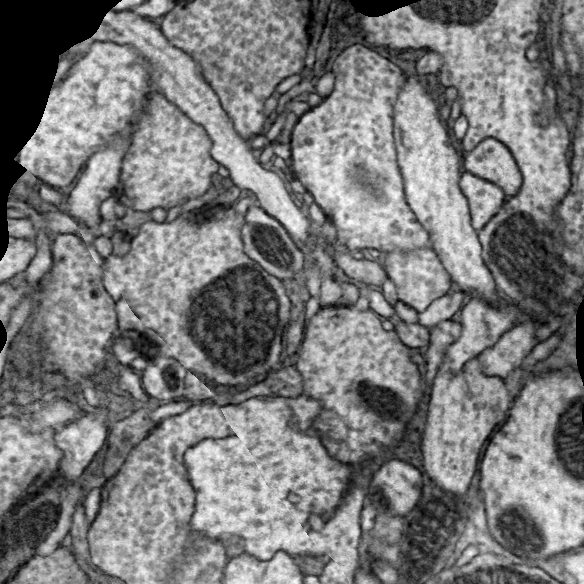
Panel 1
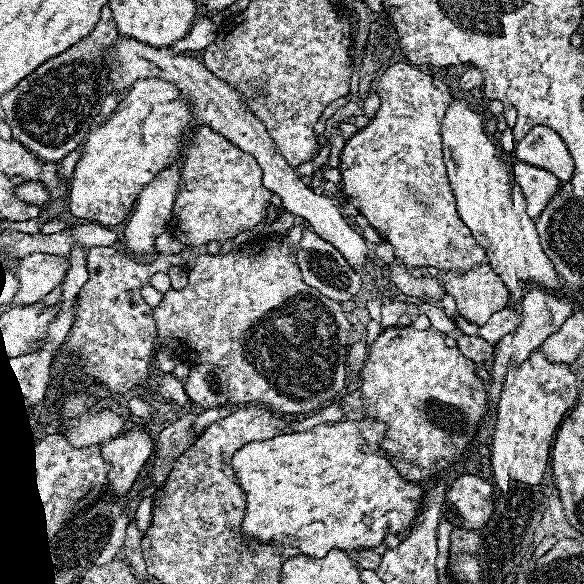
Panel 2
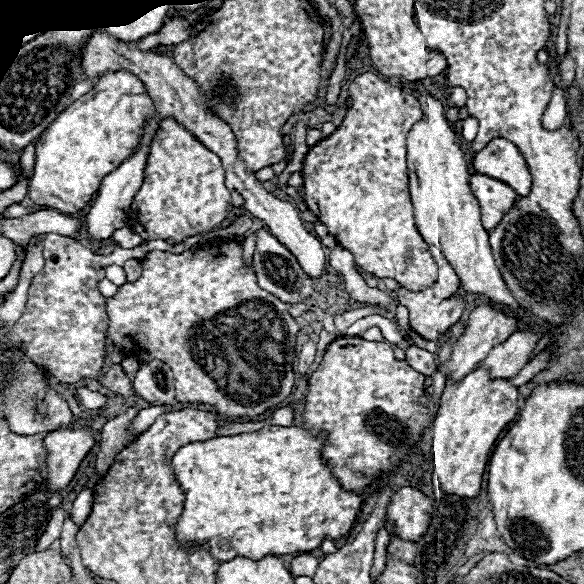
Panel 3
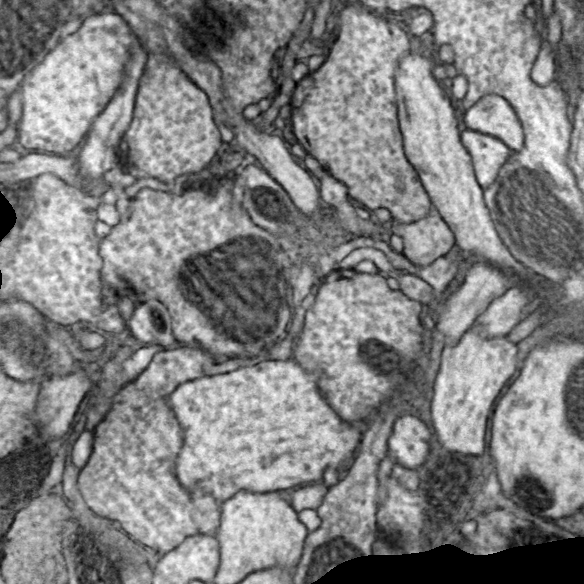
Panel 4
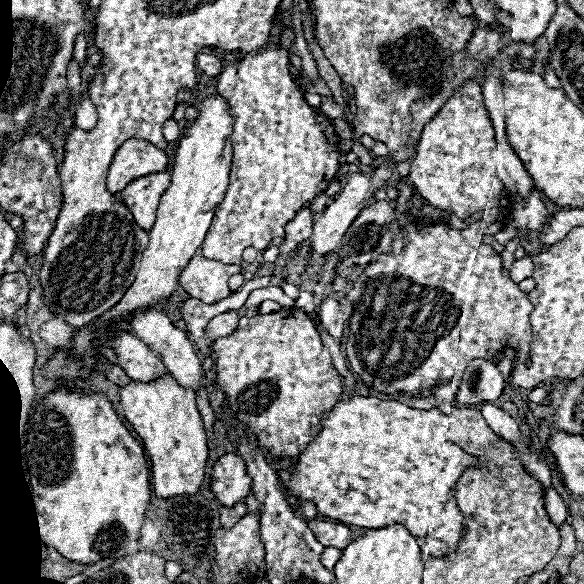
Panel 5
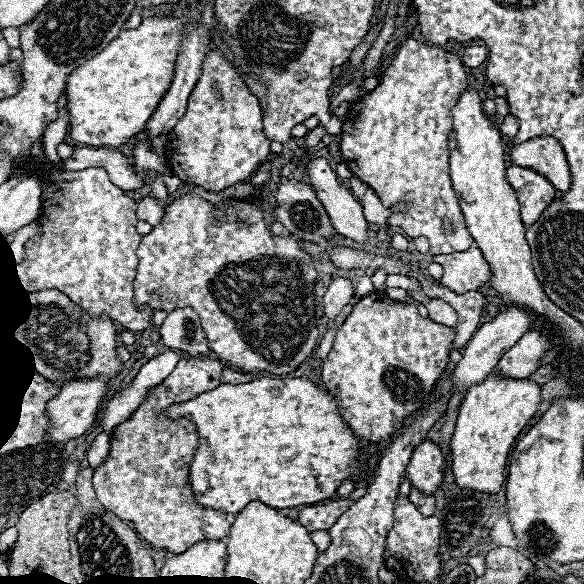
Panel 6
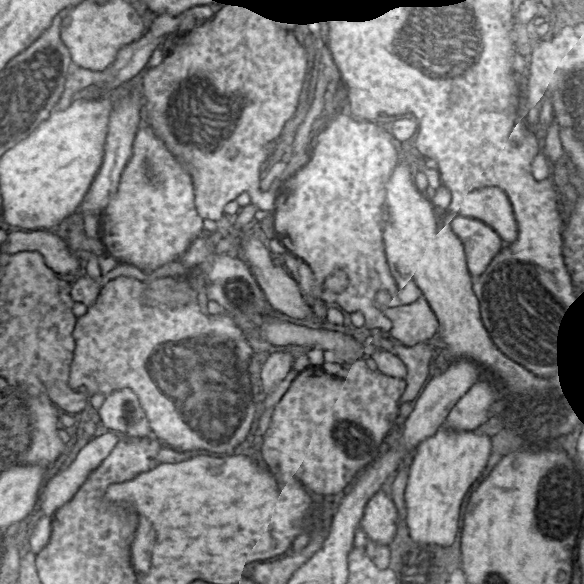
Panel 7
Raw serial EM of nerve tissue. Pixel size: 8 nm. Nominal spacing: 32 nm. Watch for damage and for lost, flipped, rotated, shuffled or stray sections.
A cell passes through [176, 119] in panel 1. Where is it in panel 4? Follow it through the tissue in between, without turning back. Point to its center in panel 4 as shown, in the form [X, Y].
[173, 135]

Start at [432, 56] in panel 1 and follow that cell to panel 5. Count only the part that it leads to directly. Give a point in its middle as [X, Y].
[208, 64]

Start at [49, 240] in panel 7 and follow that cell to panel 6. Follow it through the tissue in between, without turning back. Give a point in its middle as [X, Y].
[122, 171]

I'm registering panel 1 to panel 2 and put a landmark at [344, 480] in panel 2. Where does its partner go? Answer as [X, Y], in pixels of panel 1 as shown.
[272, 456]

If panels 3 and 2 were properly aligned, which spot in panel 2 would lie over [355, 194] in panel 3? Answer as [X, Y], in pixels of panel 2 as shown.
[394, 185]

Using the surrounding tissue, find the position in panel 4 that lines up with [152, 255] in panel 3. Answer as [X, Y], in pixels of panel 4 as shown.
[143, 194]

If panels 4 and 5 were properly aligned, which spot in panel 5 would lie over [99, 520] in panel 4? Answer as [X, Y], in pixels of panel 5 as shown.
[539, 576]

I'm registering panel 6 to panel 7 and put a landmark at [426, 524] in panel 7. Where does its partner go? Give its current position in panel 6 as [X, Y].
[472, 472]

